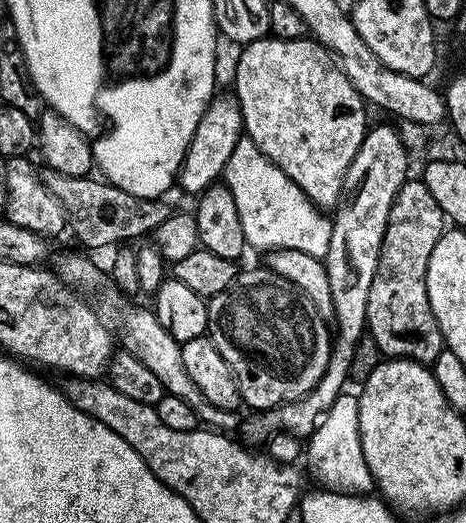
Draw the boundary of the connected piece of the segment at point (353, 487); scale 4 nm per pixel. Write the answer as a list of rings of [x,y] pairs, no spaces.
[[[342,391],[335,403],[317,423],[307,441],[307,461],[313,472],[316,484],[323,489],[332,489],[335,493],[355,493],[369,495],[374,492],[375,482],[367,467],[367,459],[363,459],[361,432],[359,431],[359,403],[356,392]]]

